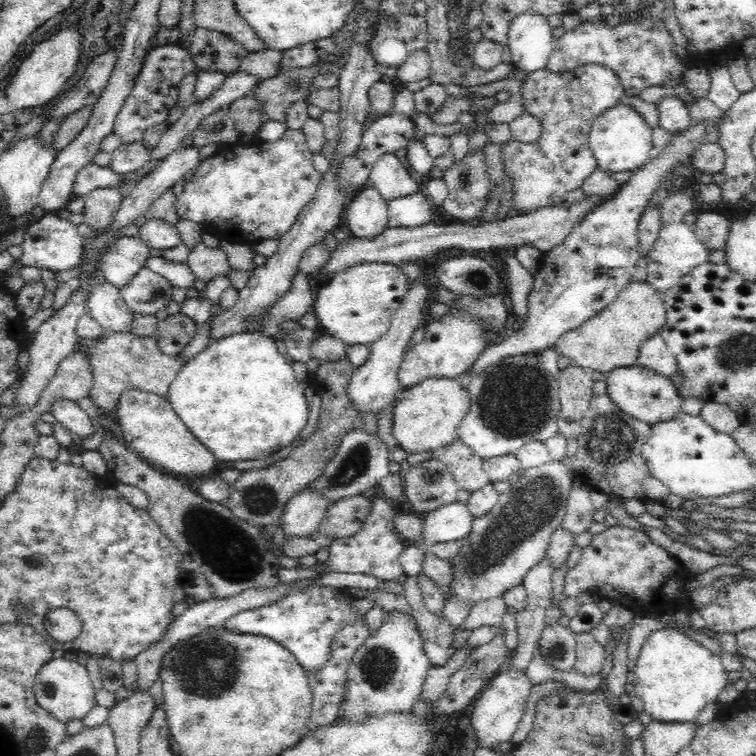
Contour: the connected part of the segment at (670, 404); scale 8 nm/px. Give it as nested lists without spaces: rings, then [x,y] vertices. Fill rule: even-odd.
[[[640,364],[612,370],[608,378],[607,392],[620,409],[650,424],[674,418],[678,412],[682,411],[685,400],[680,387],[676,386],[672,378],[658,369]]]

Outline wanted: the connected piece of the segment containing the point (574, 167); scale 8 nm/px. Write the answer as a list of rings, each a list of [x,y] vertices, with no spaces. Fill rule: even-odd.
[[[596,65],[579,67],[571,72],[556,73],[544,68],[530,73],[524,80],[524,97],[528,108],[526,111],[536,115],[542,124],[541,137],[534,143],[520,143],[512,140],[502,145],[502,158],[506,174],[514,178],[513,205],[516,210],[530,212],[537,208],[558,204],[564,201],[563,195],[579,188],[580,183],[597,168],[597,160],[589,147],[589,133],[596,120],[610,108],[622,104],[625,92],[622,83],[611,71]]]

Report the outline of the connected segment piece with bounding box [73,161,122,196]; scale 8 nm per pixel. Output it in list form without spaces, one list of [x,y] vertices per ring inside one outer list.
[[[93,161],[82,167],[76,174],[73,184],[73,194],[77,196],[85,195],[93,188],[115,187],[120,182],[120,176],[113,171],[110,166],[102,167]]]

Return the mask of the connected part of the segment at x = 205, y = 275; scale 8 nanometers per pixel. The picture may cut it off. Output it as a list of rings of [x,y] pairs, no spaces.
[[[202,239],[192,244],[192,250],[187,256],[186,263],[196,278],[199,288],[213,282],[214,278],[223,276],[230,268],[230,264],[221,249],[206,246]]]

